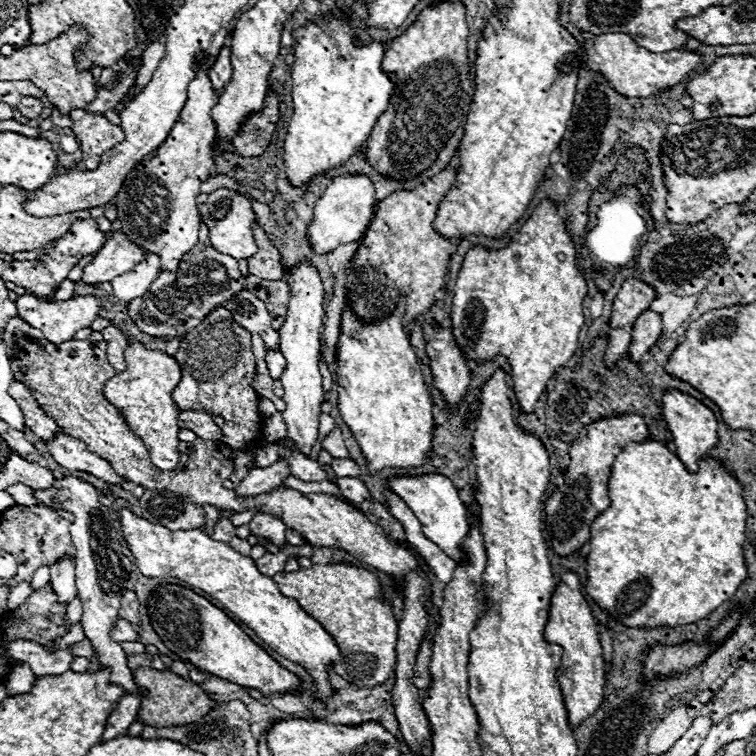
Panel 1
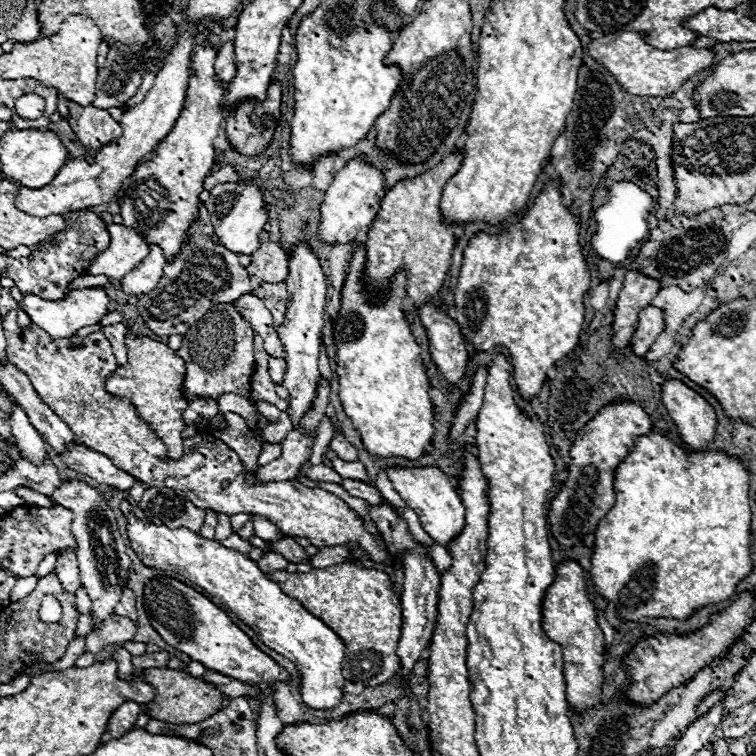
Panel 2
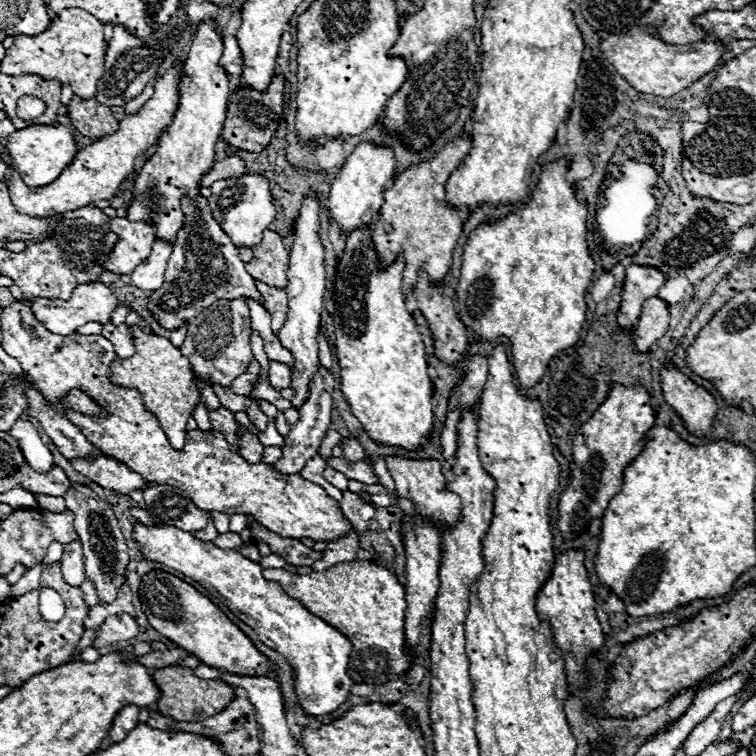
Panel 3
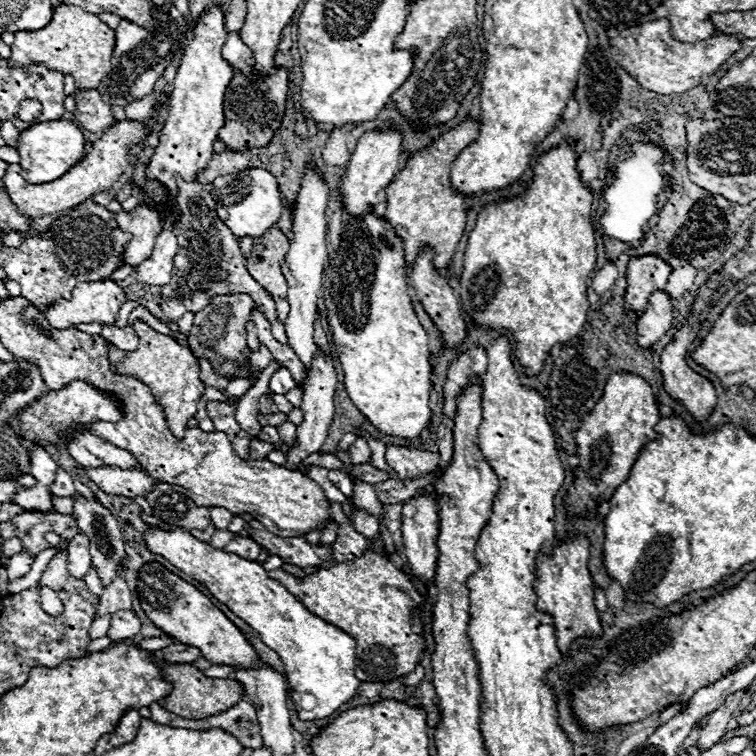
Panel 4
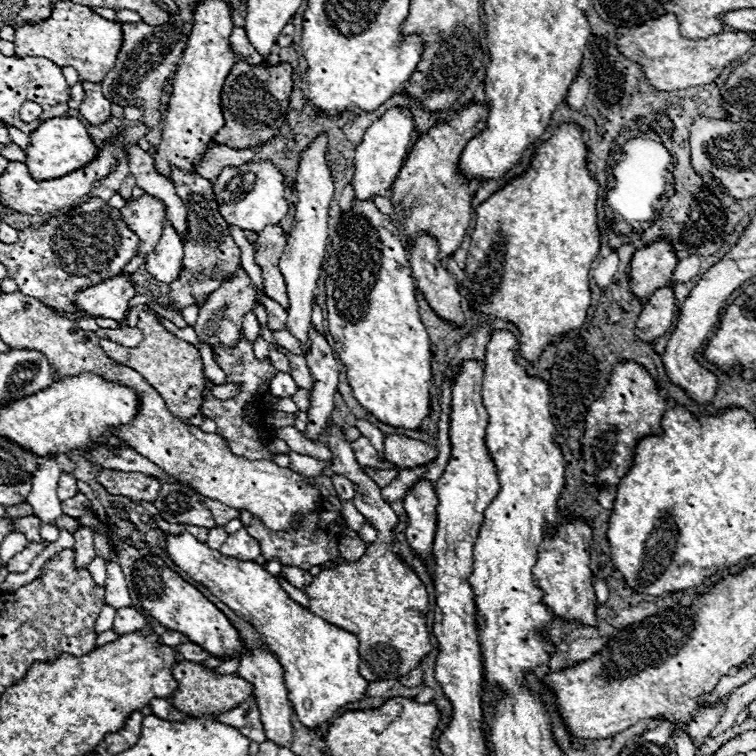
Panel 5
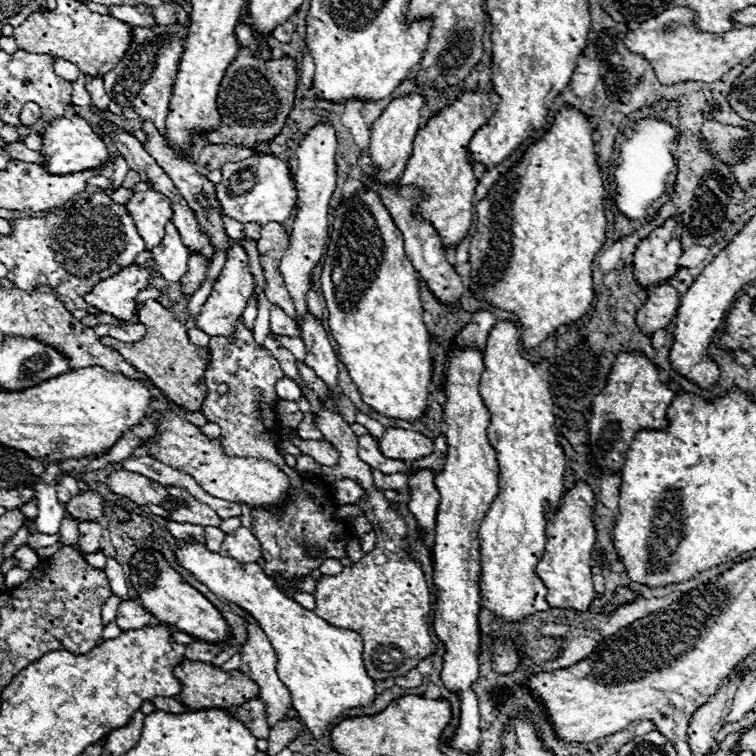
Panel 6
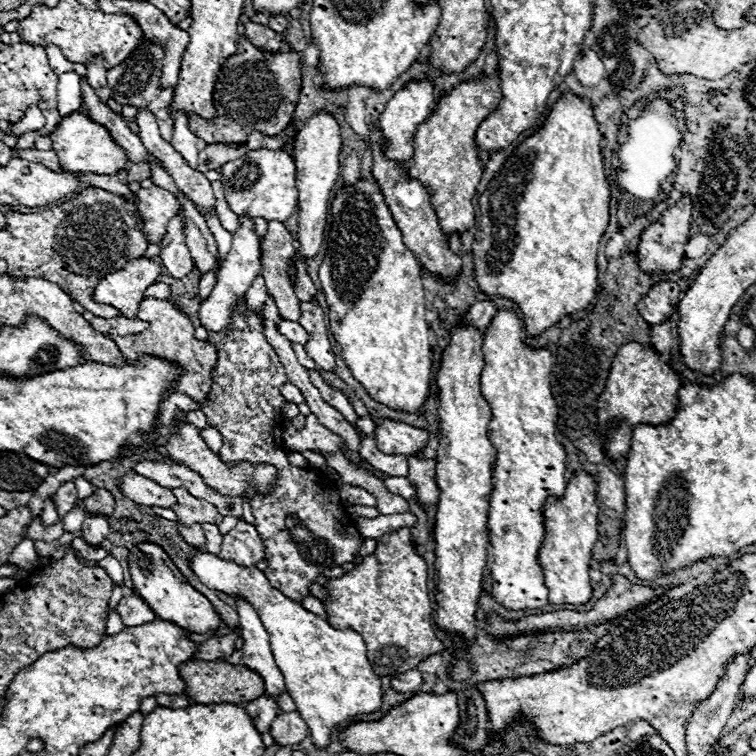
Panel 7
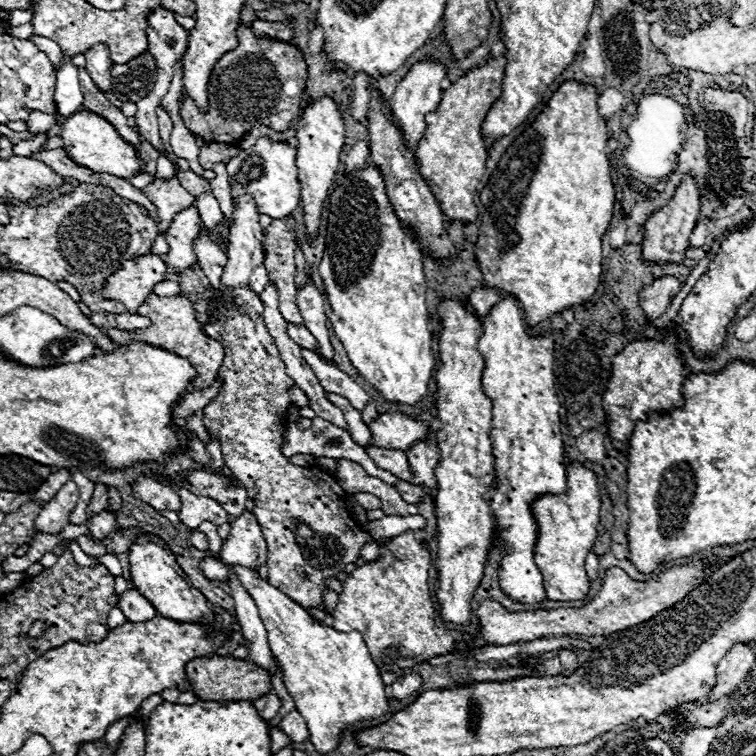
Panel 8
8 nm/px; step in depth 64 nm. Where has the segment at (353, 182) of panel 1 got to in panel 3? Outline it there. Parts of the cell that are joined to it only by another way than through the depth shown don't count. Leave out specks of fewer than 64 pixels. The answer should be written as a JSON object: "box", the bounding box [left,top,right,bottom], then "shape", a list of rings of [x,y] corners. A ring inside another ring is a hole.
{"box":[328,144,394,236],"shape":[[[358,144],[356,150],[348,156],[344,168],[336,174],[334,182],[330,184],[328,192],[328,216],[338,224],[344,236],[348,236],[354,228],[362,224],[370,224],[384,202],[386,184],[394,176],[394,156],[388,146],[372,146],[372,144]]]}

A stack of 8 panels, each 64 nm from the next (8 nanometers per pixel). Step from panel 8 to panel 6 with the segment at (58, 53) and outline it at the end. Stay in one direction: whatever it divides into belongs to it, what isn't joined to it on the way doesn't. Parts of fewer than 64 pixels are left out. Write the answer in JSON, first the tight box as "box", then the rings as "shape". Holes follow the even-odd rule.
{"box":[54,60,78,82],"shape":[[[54,60],[54,68],[56,74],[60,74],[60,78],[68,80],[68,82],[76,82],[78,80],[78,68],[66,60]]]}

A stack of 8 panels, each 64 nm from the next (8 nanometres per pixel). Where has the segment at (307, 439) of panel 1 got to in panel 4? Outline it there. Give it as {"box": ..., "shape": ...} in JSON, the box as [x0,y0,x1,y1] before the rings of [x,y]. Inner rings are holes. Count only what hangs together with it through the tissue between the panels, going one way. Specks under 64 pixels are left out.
{"box":[282,170,328,372],"shape":[[[308,170],[298,194],[298,202],[294,208],[294,222],[292,222],[292,240],[290,250],[282,262],[282,274],[288,282],[288,304],[290,312],[286,318],[286,336],[288,346],[294,350],[296,356],[302,358],[306,372],[312,366],[312,358],[316,354],[314,344],[314,322],[318,314],[318,290],[322,288],[322,274],[326,262],[326,202],[328,202],[328,186],[314,170]]]}

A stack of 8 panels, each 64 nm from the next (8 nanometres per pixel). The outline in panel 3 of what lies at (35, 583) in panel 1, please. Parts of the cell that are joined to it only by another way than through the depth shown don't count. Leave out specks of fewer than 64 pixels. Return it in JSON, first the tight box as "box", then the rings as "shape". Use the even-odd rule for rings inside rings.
{"box":[42,542,62,568],"shape":[[[52,542],[50,548],[48,548],[48,552],[46,552],[46,556],[44,556],[44,560],[42,560],[42,568],[48,568],[48,564],[58,562],[60,558],[62,558],[62,544]]]}

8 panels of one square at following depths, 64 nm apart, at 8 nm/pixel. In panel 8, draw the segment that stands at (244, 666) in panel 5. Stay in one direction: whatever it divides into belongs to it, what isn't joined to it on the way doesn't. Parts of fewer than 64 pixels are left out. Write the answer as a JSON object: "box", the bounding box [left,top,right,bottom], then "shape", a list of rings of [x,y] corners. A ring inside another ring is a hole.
{"box":[229,574,278,676],"shape":[[[235,574],[230,576],[229,587],[230,594],[234,598],[236,620],[240,624],[240,630],[246,640],[246,648],[248,648],[246,660],[254,662],[256,666],[262,666],[264,670],[270,672],[270,676],[274,676],[278,672],[278,666],[276,666],[274,656],[268,648],[268,632],[260,620],[260,614],[258,614],[254,600],[242,588],[241,582]]]}

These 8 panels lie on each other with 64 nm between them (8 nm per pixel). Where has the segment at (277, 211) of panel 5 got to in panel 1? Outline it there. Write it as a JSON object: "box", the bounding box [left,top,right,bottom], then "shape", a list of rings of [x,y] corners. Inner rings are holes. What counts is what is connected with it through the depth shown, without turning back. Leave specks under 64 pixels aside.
{"box":[200,188,258,260],"shape":[[[220,188],[220,190],[214,190],[212,194],[208,194],[208,200],[206,204],[200,206],[200,220],[208,226],[208,238],[210,238],[210,246],[214,250],[220,250],[222,254],[228,254],[236,260],[242,260],[242,258],[250,258],[252,254],[256,254],[258,246],[252,238],[252,228],[250,224],[256,222],[256,216],[252,212],[252,200],[246,196],[246,194],[236,194],[236,192],[230,192],[226,188]]]}

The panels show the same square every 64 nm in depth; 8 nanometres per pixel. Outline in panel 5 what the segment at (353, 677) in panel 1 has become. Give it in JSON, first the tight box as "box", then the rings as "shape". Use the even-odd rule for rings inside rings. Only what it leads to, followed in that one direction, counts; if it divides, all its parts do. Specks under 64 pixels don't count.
{"box":[304,428,430,682],"shape":[[[330,428],[326,432],[326,444],[334,454],[334,464],[324,470],[326,476],[342,474],[354,482],[358,490],[354,506],[366,520],[372,522],[378,536],[366,548],[366,554],[360,560],[338,564],[336,568],[324,568],[318,576],[314,576],[312,584],[304,590],[310,604],[308,610],[334,626],[352,632],[360,640],[358,672],[362,678],[374,682],[406,676],[430,652],[430,638],[424,618],[428,610],[426,588],[420,578],[390,550],[394,542],[392,526],[396,524],[396,514],[390,504],[382,500],[380,488],[374,484],[374,480],[360,470],[352,444],[346,442],[344,432]]]}

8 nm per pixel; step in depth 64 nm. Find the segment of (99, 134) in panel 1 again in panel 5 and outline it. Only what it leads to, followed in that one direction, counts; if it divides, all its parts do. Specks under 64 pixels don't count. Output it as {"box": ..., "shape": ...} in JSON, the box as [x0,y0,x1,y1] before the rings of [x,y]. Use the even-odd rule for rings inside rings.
{"box":[80,82,112,126],"shape":[[[84,82],[84,102],[80,104],[80,116],[90,124],[90,126],[96,126],[96,124],[104,124],[112,118],[110,114],[110,102],[102,96],[102,90],[100,90],[100,84],[90,84],[90,82]]]}

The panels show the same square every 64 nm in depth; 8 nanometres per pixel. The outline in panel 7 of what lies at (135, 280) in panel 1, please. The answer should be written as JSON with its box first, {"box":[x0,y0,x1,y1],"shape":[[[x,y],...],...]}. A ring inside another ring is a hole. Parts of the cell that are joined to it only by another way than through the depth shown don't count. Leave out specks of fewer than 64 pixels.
{"box":[158,216,194,278],"shape":[[[174,216],[168,222],[166,234],[160,242],[158,258],[160,258],[164,272],[172,278],[184,278],[192,272],[194,260],[190,256],[188,246],[184,244],[184,232],[180,228],[180,216]]]}

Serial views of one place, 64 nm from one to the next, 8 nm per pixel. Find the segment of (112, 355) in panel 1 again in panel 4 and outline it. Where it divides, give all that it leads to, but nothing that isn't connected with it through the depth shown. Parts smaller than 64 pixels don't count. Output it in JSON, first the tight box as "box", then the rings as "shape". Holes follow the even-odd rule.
{"box":[100,324,138,352],"shape":[[[106,324],[100,332],[100,336],[104,336],[108,342],[112,342],[118,350],[124,350],[124,352],[132,352],[136,350],[138,346],[138,336],[136,332],[132,330],[132,326],[124,326],[124,328],[118,328],[114,324]]]}

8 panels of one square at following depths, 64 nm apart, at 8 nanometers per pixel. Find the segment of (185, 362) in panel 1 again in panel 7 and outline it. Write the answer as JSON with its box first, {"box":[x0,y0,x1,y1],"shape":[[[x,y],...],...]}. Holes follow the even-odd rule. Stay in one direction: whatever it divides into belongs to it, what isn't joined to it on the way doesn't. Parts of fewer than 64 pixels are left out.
{"box":[198,218,262,332],"shape":[[[240,218],[240,228],[236,234],[232,234],[232,248],[230,254],[226,256],[226,262],[222,264],[222,270],[218,274],[218,282],[212,290],[212,294],[202,302],[198,310],[200,324],[206,330],[212,332],[224,332],[232,320],[232,310],[238,306],[238,302],[244,298],[248,288],[252,286],[254,278],[260,274],[262,262],[260,262],[260,238],[254,234],[254,224],[252,218]]]}

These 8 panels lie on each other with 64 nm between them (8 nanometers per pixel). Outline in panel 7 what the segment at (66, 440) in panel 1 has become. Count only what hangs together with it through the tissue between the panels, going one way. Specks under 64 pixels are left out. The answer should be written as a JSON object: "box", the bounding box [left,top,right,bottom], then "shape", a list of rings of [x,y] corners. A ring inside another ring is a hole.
{"box":[118,472,176,508],"shape":[[[128,472],[118,482],[120,482],[120,492],[126,498],[134,500],[136,504],[160,506],[160,508],[170,508],[172,504],[176,504],[176,498],[170,488],[164,488],[164,486],[160,486],[140,474]]]}

